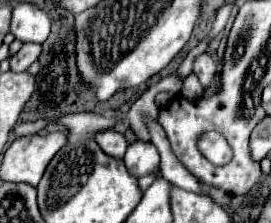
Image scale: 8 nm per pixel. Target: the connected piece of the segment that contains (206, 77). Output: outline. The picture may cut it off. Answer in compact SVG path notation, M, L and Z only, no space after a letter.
M202 53L194 59L194 73L204 87L210 87L216 81L218 69L216 69L216 63L212 61L212 57L208 53Z

